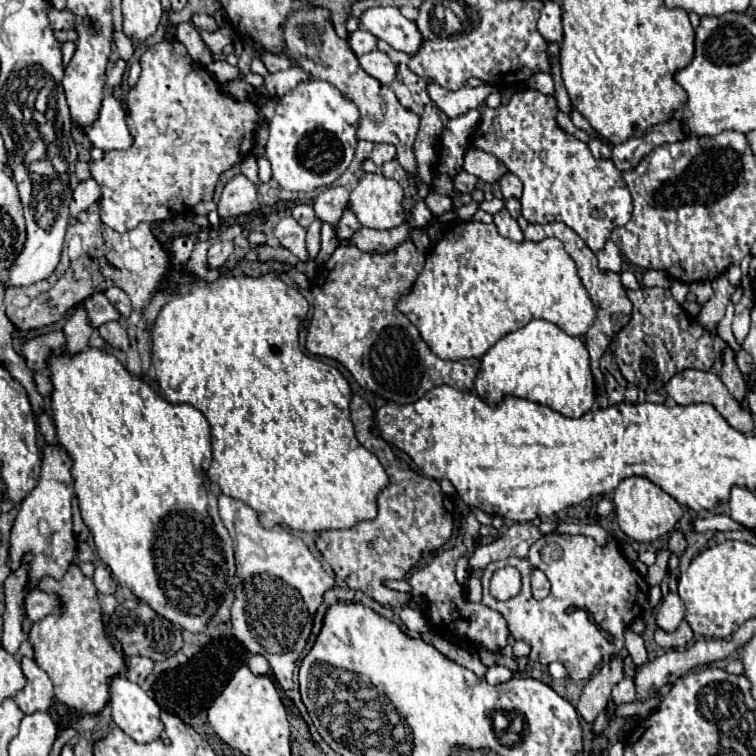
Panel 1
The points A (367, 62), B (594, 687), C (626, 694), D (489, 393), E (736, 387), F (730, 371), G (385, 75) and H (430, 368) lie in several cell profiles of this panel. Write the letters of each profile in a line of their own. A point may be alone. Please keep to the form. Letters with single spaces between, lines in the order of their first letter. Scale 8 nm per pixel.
A G
B
C
D
E F
H

